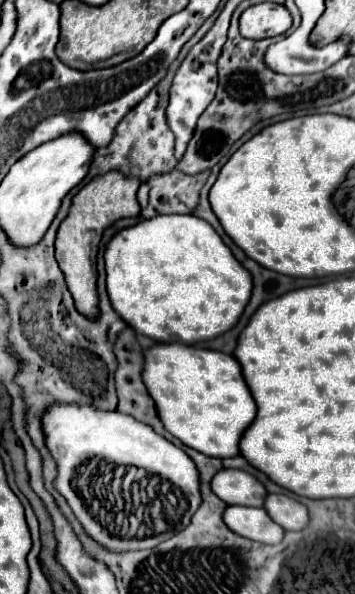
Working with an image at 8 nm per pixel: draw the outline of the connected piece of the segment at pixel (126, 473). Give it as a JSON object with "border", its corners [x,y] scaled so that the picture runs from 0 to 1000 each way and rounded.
{"border":[[[214,680],[146,684],[124,697],[118,714],[130,727],[130,751],[163,781],[158,822],[225,872],[237,892],[287,919],[327,929],[434,923],[518,892],[535,882],[541,865],[563,855],[563,798],[546,774],[462,734],[439,731],[417,714],[372,707],[361,697],[332,690],[293,694]]]}

